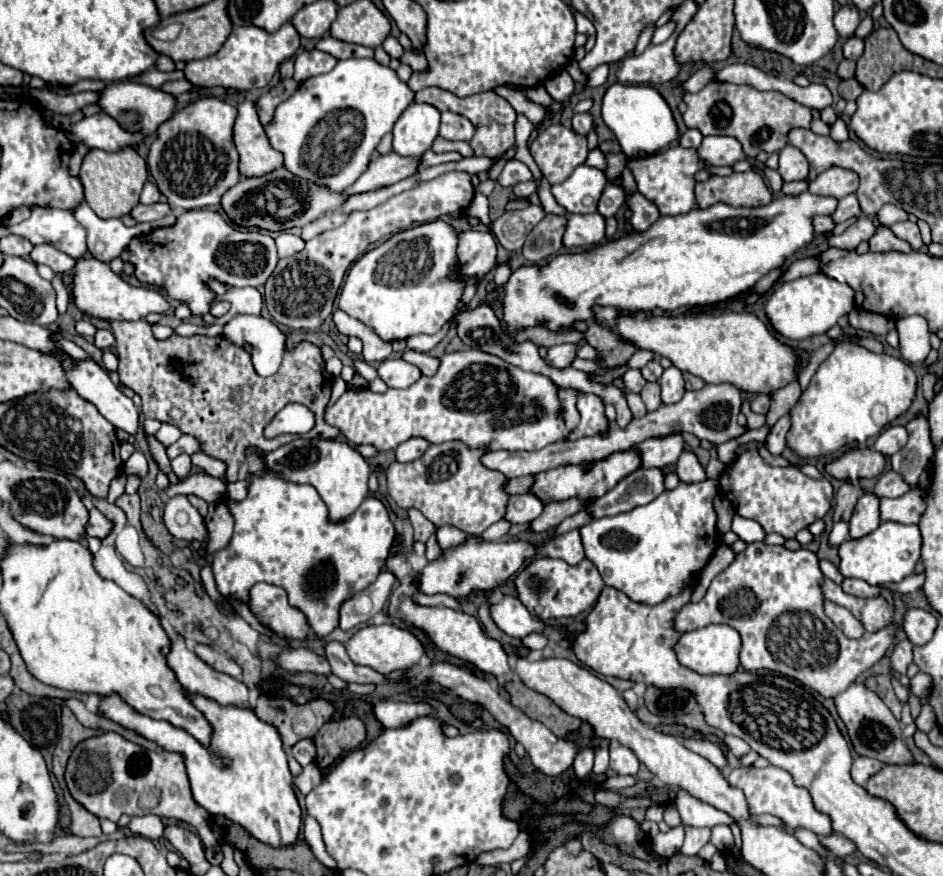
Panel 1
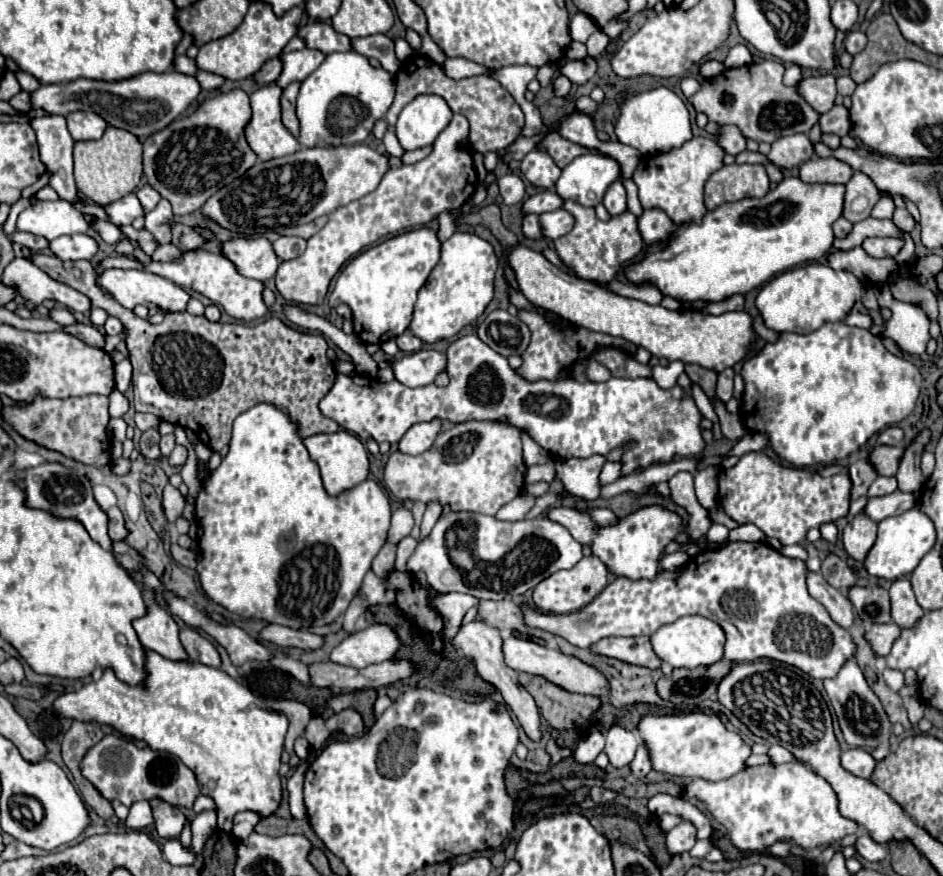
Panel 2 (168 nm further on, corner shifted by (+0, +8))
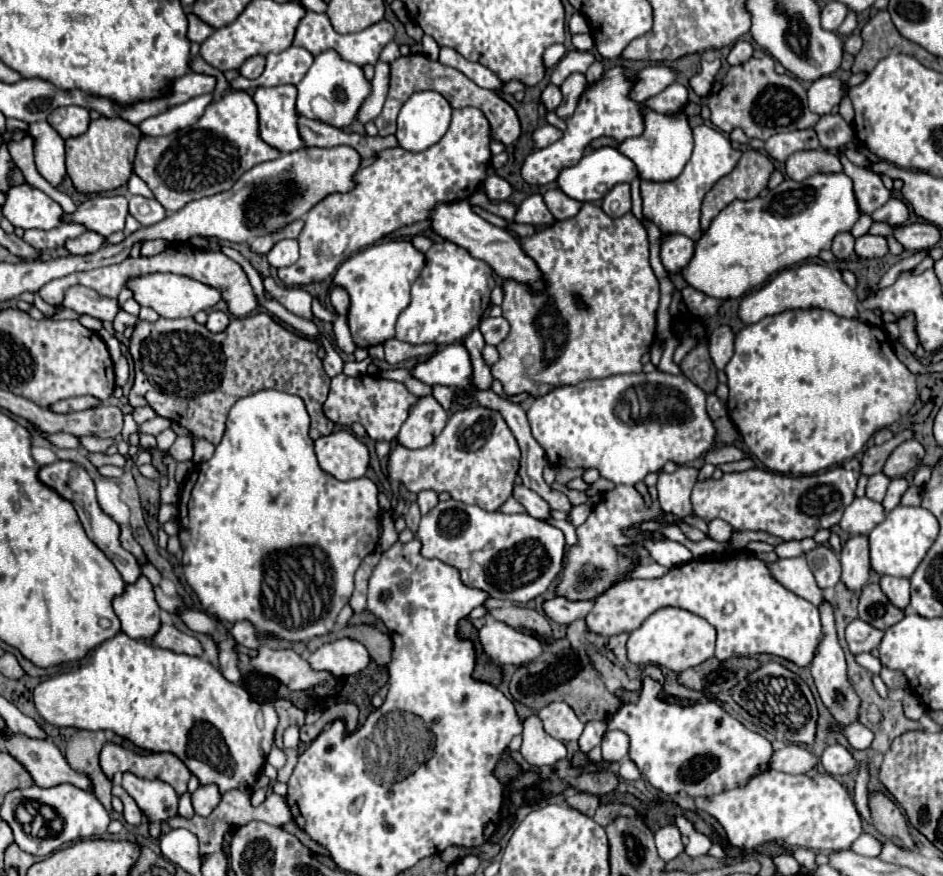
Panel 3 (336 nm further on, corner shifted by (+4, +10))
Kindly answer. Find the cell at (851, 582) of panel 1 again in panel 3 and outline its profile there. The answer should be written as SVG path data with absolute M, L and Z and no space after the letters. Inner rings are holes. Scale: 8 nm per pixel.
M817 546L815 550L807 552L809 568L815 574L817 584L827 590L833 588L841 580L841 564L837 554L829 546Z

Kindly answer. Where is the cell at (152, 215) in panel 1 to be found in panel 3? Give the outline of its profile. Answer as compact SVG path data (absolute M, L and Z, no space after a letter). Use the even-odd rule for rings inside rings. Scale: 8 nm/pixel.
M93 196L83 202L75 214L65 214L65 222L81 222L93 232L111 236L125 228L127 214L125 196Z

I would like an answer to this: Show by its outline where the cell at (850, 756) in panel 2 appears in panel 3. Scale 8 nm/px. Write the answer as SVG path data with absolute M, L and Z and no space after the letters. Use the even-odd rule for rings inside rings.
M835 744L835 746L829 746L823 756L821 756L821 762L823 762L823 768L833 774L833 776L839 776L839 774L851 774L855 768L857 768L857 760L853 758L853 754L841 746L841 744Z

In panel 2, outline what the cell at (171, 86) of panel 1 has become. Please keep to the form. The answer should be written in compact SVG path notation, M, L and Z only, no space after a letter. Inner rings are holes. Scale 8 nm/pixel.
M199 70L195 78L199 80L203 90L215 90L215 88L219 88L225 82L223 76L217 76L217 74L211 74L211 72L203 72L203 70Z

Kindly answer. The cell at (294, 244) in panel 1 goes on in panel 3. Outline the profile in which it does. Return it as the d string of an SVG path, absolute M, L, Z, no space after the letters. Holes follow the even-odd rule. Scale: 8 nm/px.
M281 240L277 242L269 252L267 252L269 264L275 268L283 268L283 266L291 266L297 262L299 258L299 244L297 240Z

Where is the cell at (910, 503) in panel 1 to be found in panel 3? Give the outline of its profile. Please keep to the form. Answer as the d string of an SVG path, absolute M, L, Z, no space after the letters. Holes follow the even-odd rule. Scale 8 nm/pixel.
M855 498L847 508L839 522L839 526L853 534L869 534L879 522L885 520L885 508L881 502L873 502L871 498Z

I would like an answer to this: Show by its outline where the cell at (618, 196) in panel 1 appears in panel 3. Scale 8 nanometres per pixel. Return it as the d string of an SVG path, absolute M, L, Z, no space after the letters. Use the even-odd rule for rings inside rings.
M617 184L613 186L605 198L603 198L603 212L609 214L611 218L617 218L621 214L627 214L631 210L631 194L629 194L629 184Z

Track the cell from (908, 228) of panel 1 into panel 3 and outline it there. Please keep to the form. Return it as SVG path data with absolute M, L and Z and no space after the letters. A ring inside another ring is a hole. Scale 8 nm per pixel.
M891 198L887 204L883 204L879 210L875 210L871 216L873 216L873 220L887 222L891 226L903 226L909 218L909 208L905 206L903 200Z

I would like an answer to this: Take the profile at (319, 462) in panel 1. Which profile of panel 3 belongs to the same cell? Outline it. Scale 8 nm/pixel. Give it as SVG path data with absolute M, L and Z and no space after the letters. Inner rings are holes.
M345 428L317 438L315 454L321 470L341 482L365 476L369 466L367 446Z

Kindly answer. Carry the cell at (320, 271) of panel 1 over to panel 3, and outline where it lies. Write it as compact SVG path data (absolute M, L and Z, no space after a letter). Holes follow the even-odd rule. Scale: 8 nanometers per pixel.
M477 108L453 110L449 130L445 132L445 136L437 144L429 146L423 152L407 152L403 148L383 150L371 166L361 168L357 172L355 188L351 192L329 194L329 198L321 200L305 216L305 228L297 240L299 248L301 248L299 260L287 268L279 268L277 270L279 280L285 286L307 286L313 282L321 282L321 280L329 278L337 270L337 266L341 262L345 262L351 254L379 242L381 238L385 238L387 234L403 228L403 226L409 226L409 224L429 218L439 204L451 204L451 202L463 200L463 198L467 200L469 196L473 196L477 192L479 184L487 178L489 160L491 160L491 152L489 152L489 122L487 122L487 118Z

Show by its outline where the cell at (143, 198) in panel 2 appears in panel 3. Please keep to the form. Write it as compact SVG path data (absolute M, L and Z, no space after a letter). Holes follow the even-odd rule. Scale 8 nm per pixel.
M131 196L129 214L141 222L141 226L153 226L165 218L165 208L155 198Z

